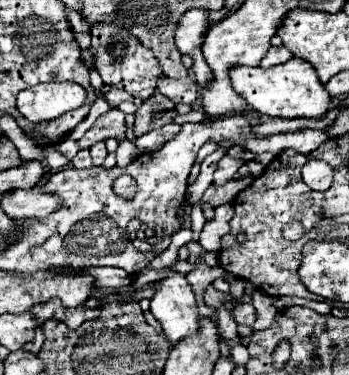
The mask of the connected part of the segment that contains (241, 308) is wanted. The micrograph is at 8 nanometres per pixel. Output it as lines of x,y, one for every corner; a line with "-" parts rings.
236,304
232,310
232,316
234,316
236,324
252,326
252,322
256,320
256,310
252,304

